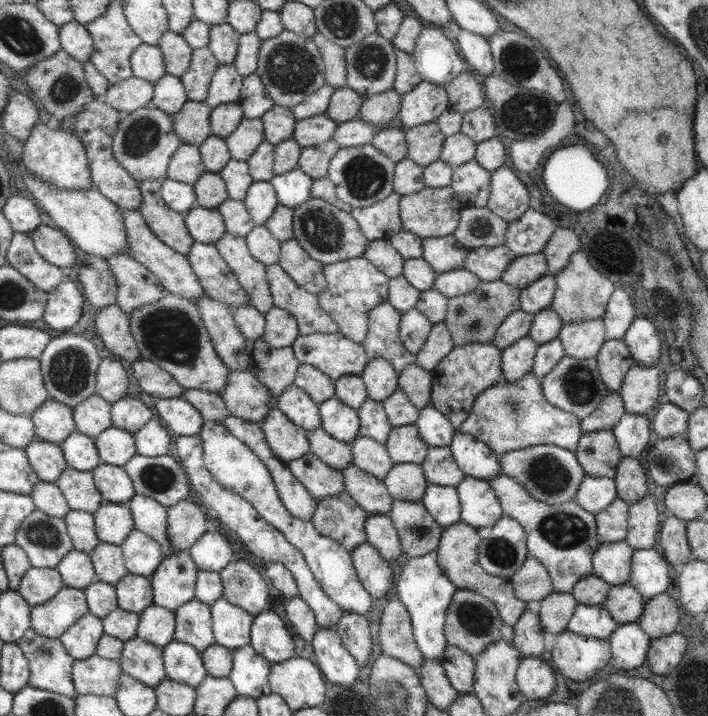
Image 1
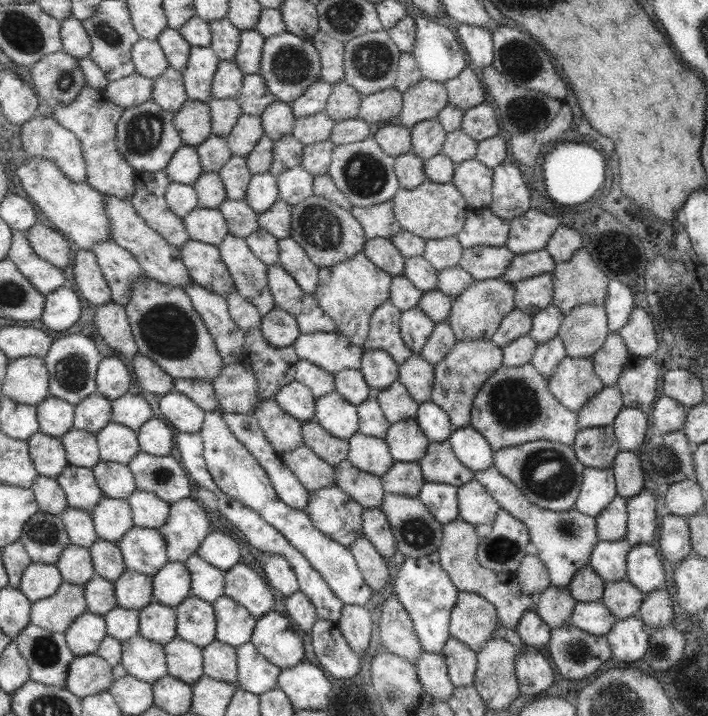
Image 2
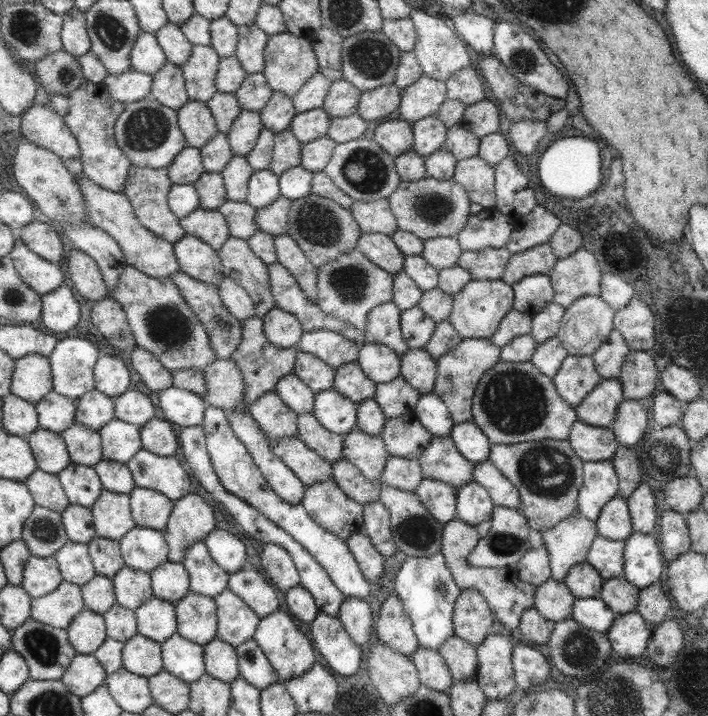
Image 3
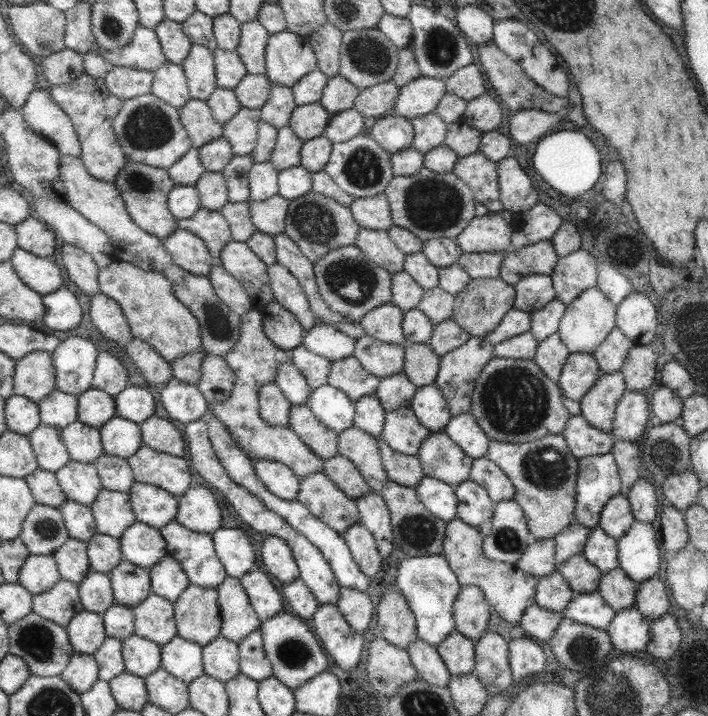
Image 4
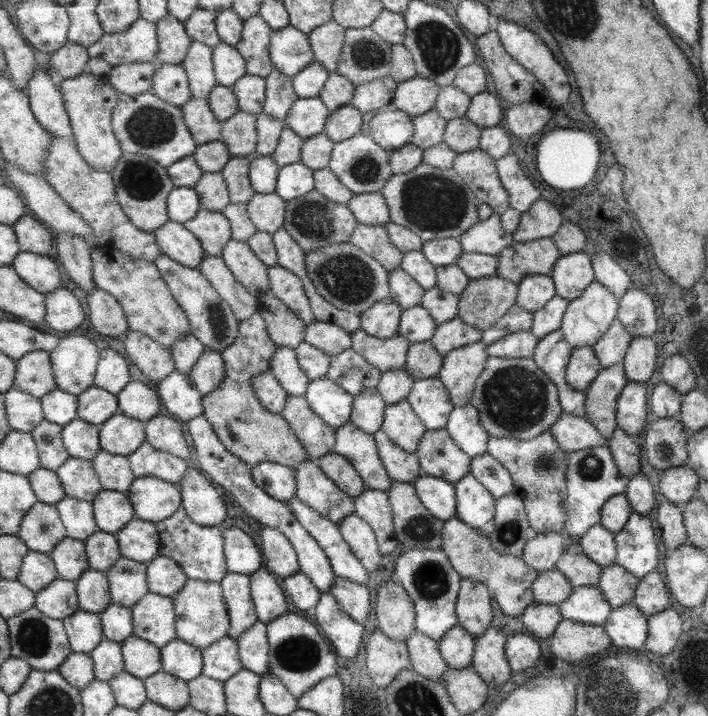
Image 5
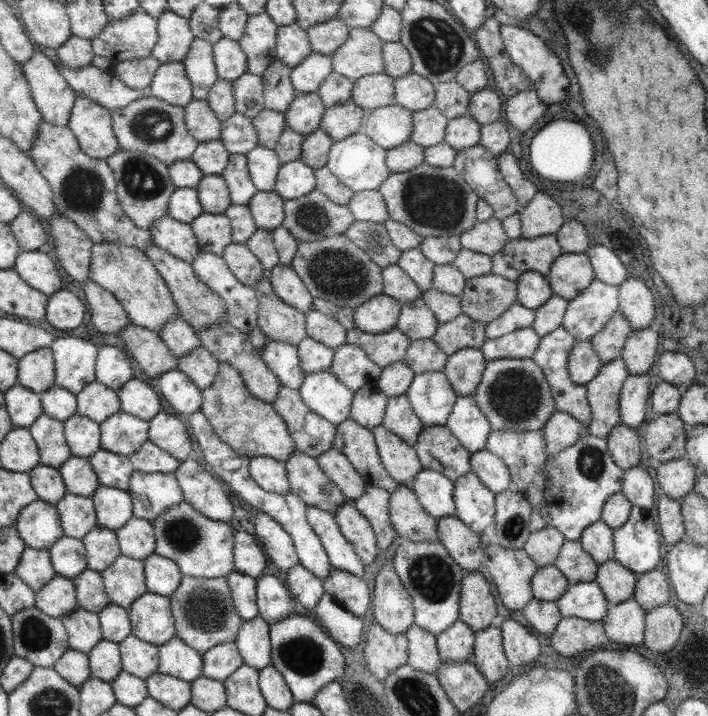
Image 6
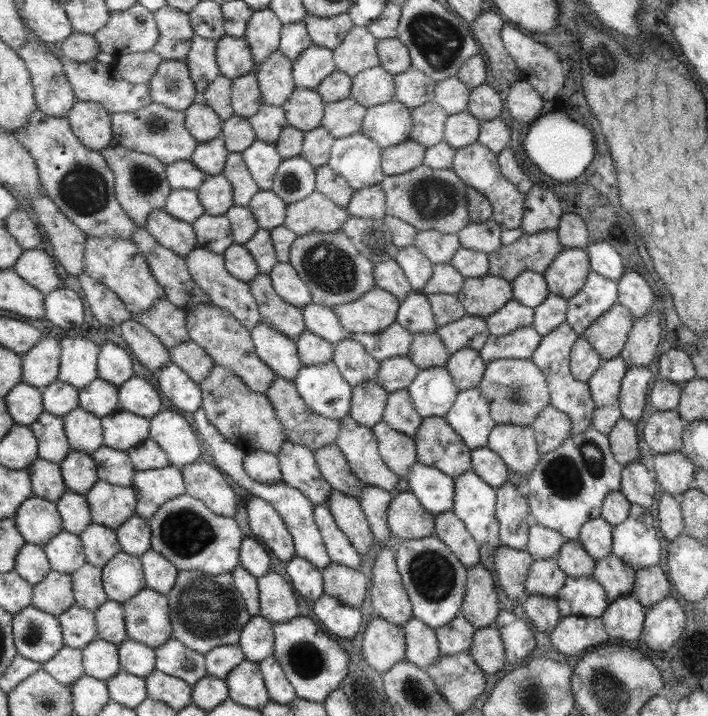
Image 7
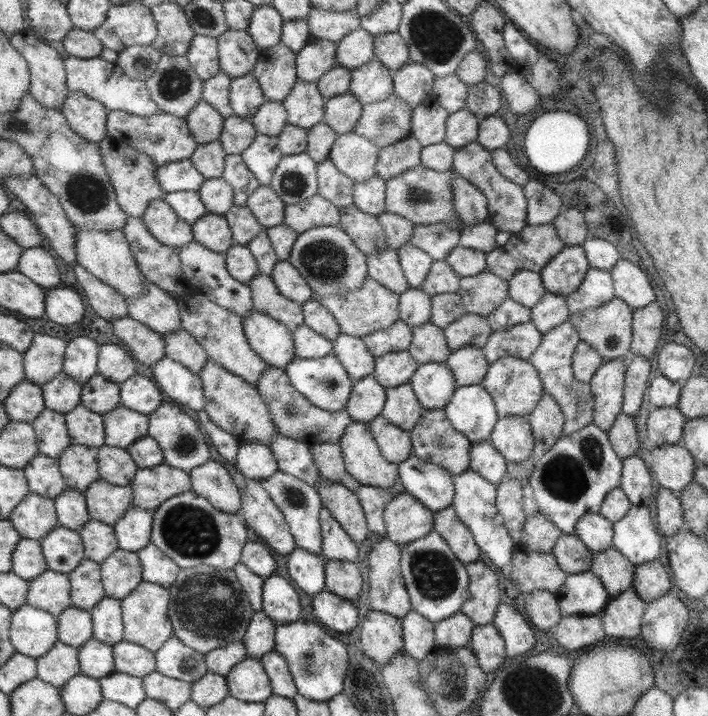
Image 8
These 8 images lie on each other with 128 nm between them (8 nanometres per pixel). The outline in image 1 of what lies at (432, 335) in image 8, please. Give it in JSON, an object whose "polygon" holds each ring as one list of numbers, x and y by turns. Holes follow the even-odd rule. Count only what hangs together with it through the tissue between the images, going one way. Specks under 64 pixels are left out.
{"polygon":[[415,363,400,373,399,388,408,395,417,408,422,409,431,405,433,382,433,372]]}

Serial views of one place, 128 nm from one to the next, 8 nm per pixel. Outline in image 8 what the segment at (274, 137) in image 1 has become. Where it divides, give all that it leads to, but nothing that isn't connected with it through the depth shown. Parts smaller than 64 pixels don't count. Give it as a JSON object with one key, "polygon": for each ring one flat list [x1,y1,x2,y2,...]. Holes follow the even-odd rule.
{"polygon":[[281,42,279,45,273,46,271,49,261,50,260,60,257,61,252,74,260,82,261,88,264,90,266,100,275,102,284,102,284,100,292,92,293,87,300,80,297,74,297,52]]}

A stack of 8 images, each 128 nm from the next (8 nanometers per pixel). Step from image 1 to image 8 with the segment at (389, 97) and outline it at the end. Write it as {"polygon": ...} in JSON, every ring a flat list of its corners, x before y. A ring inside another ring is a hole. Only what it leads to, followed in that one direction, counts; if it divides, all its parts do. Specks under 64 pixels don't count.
{"polygon":[[375,58,352,71,350,92,364,104,387,100,394,93,394,73]]}

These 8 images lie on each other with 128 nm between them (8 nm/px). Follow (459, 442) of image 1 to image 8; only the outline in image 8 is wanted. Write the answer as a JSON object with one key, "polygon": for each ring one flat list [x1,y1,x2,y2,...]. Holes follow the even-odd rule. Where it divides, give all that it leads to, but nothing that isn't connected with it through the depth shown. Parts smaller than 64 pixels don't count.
{"polygon":[[480,384,459,386,444,409,453,427,472,443,490,440,499,418,491,396]]}

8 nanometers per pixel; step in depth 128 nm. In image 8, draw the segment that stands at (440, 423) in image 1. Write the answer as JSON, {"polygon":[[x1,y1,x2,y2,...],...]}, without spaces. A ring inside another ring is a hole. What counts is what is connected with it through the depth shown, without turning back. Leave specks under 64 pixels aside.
{"polygon":[[446,362,421,365,410,384,425,409,444,409,459,387,456,375]]}

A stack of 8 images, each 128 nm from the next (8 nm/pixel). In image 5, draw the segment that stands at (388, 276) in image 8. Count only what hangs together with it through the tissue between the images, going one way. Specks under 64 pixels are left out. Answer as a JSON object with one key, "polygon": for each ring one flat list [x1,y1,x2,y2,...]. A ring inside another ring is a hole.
{"polygon":[[399,267,390,271,389,276,392,297,395,301,404,309,421,305,426,290,408,271]]}

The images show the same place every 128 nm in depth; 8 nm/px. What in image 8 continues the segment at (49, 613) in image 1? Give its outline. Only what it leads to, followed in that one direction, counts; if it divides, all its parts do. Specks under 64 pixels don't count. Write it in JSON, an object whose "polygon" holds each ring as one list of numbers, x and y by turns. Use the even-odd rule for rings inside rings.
{"polygon":[[47,569,41,576,31,579,28,603,57,617,73,606,72,579,69,574]]}

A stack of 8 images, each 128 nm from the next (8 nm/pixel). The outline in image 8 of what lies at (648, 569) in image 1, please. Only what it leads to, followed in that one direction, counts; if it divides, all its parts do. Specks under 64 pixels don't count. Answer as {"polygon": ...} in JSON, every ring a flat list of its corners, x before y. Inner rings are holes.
{"polygon":[[630,505,627,513,612,522,611,545,634,565,659,556,661,539,646,507]]}

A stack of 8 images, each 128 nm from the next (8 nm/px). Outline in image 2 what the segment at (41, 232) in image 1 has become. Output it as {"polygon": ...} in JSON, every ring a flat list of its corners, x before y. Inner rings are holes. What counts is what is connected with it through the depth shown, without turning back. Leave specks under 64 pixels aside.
{"polygon":[[37,223,27,231,27,235,32,247,41,258,48,259,50,263,62,269,71,262,71,250,67,246,67,240,61,238,57,229]]}

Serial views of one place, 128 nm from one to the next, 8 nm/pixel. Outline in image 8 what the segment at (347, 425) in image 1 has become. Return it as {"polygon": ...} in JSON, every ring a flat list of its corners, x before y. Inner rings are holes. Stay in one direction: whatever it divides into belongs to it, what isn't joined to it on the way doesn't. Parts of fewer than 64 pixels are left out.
{"polygon":[[334,354,324,358,301,358,296,356,287,366,287,375,292,386,299,390,314,406,337,412,347,408,352,398,355,381,351,379,341,359]]}

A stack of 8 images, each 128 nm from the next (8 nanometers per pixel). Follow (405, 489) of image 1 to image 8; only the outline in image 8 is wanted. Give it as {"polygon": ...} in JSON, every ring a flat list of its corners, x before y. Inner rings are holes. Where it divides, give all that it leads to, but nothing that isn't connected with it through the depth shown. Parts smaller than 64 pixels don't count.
{"polygon":[[382,414,369,424,369,428,389,462,400,465,413,455,413,442,410,432,392,424]]}

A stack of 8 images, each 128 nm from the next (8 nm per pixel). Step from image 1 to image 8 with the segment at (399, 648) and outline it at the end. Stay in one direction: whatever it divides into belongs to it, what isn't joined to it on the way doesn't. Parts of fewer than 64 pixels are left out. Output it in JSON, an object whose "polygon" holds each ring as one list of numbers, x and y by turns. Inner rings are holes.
{"polygon":[[387,537,381,541,373,543,368,554,369,587,368,609,393,614,402,619,411,611,412,598,410,597,408,586,405,584,404,574,401,570,401,560,403,560,403,546]]}

